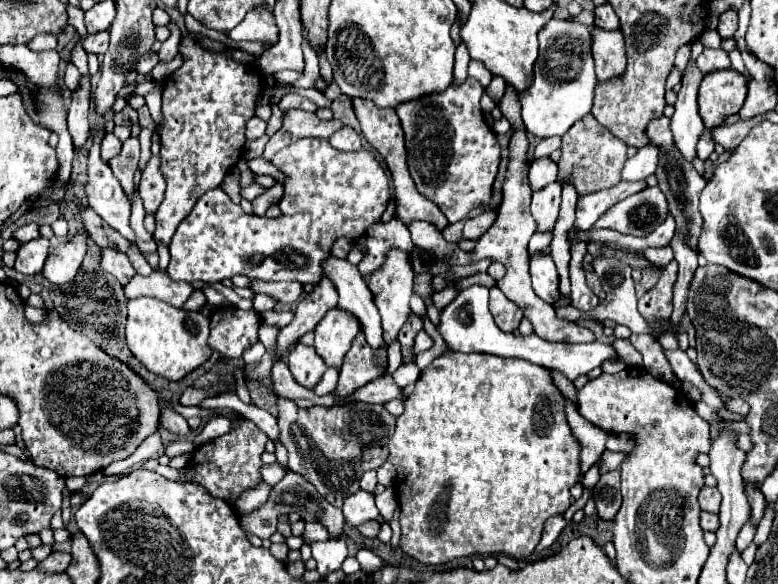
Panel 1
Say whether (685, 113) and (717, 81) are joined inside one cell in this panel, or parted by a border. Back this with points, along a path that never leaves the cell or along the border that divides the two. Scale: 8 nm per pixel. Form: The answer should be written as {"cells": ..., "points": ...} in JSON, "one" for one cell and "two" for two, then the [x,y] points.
{"cells":"two","points":[[703,75],[703,80],[702,82],[700,82],[700,87],[698,88],[697,103],[700,118],[702,118],[705,129],[707,131]]}

